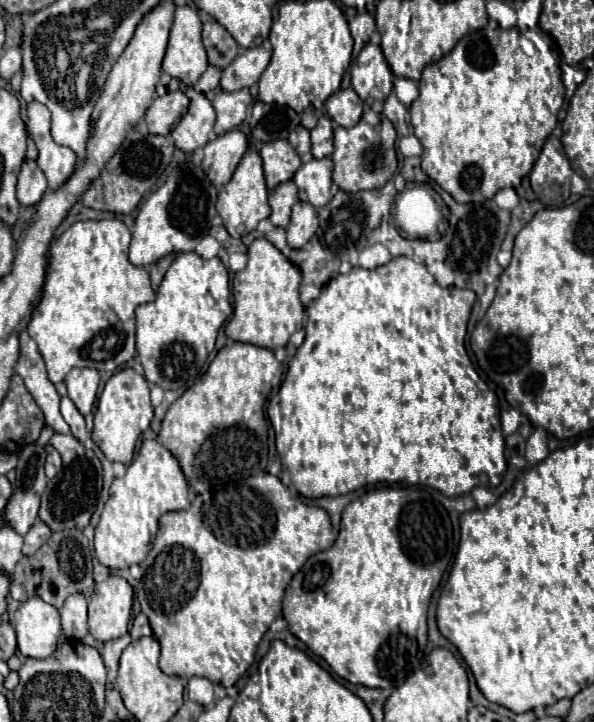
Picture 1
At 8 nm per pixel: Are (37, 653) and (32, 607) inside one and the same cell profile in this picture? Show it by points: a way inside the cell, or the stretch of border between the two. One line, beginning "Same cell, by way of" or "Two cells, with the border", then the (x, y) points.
Same cell, by way of (37, 630)

